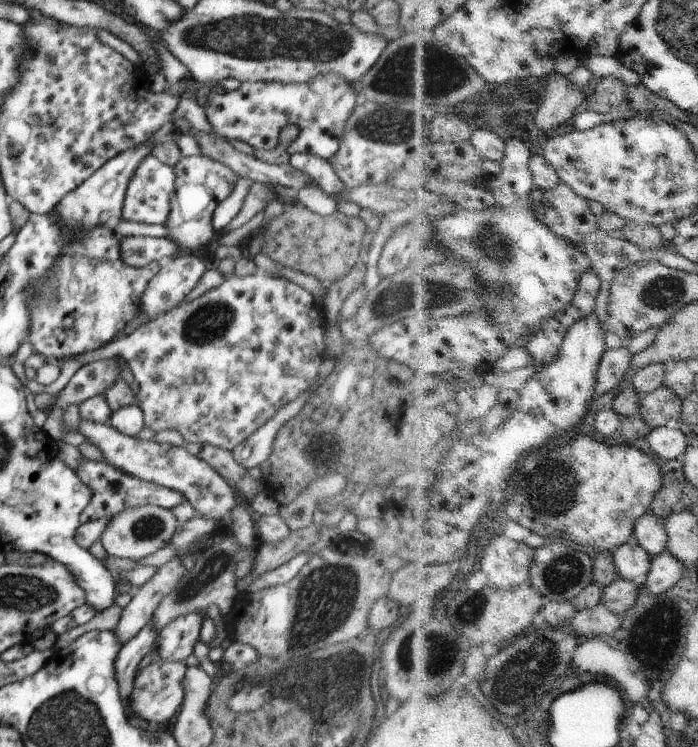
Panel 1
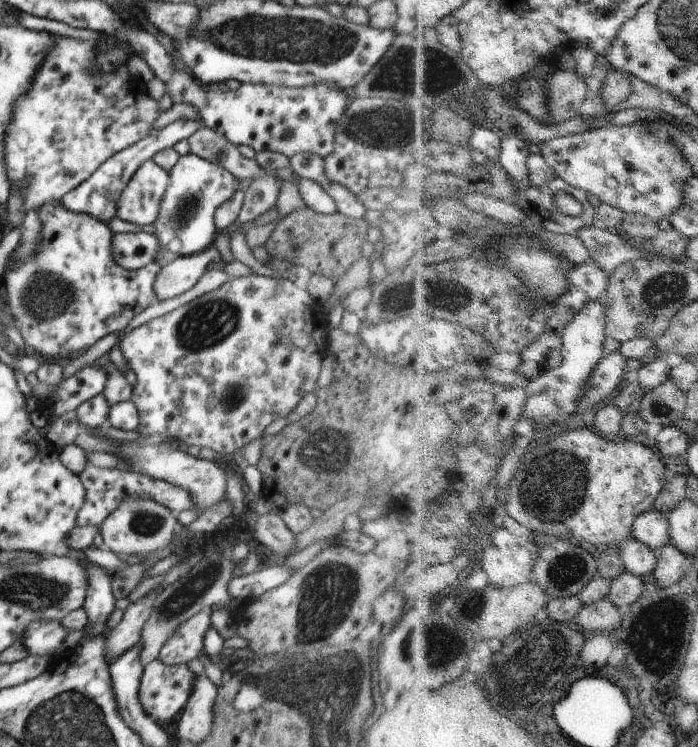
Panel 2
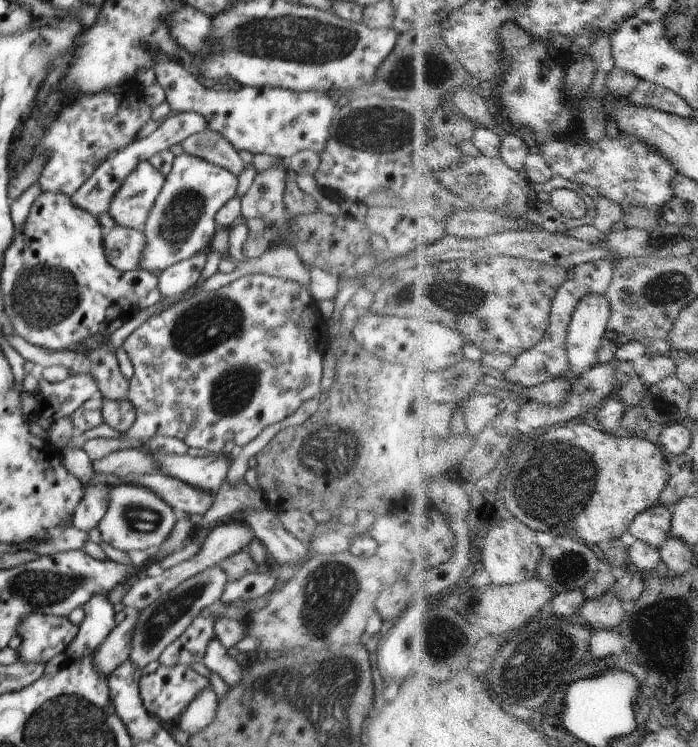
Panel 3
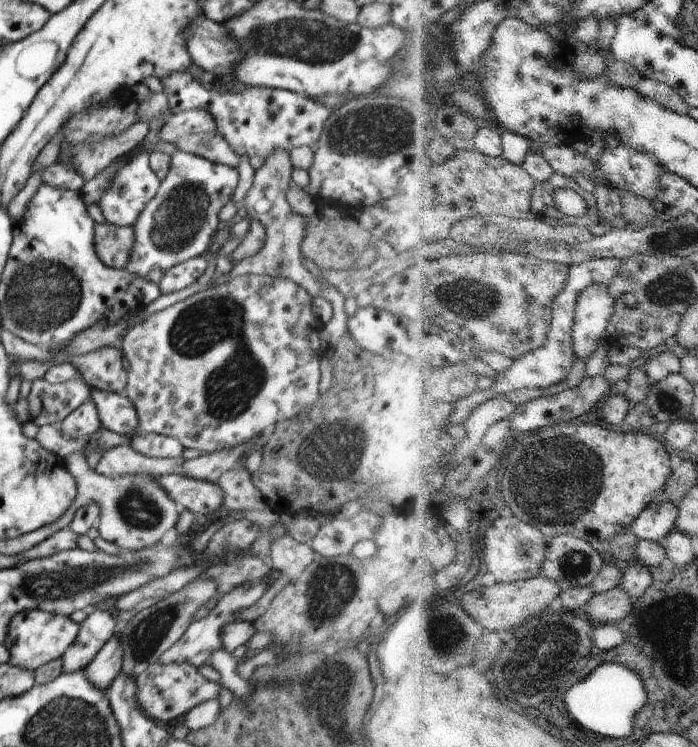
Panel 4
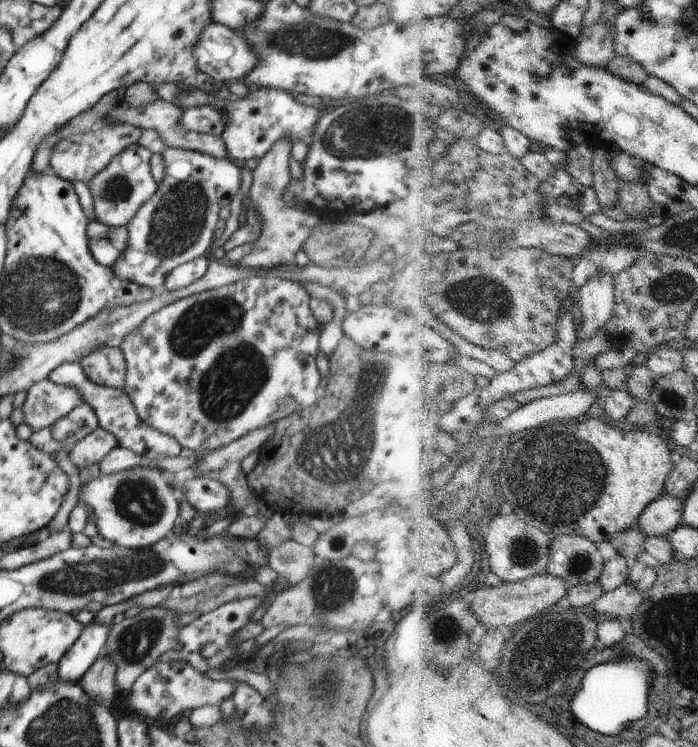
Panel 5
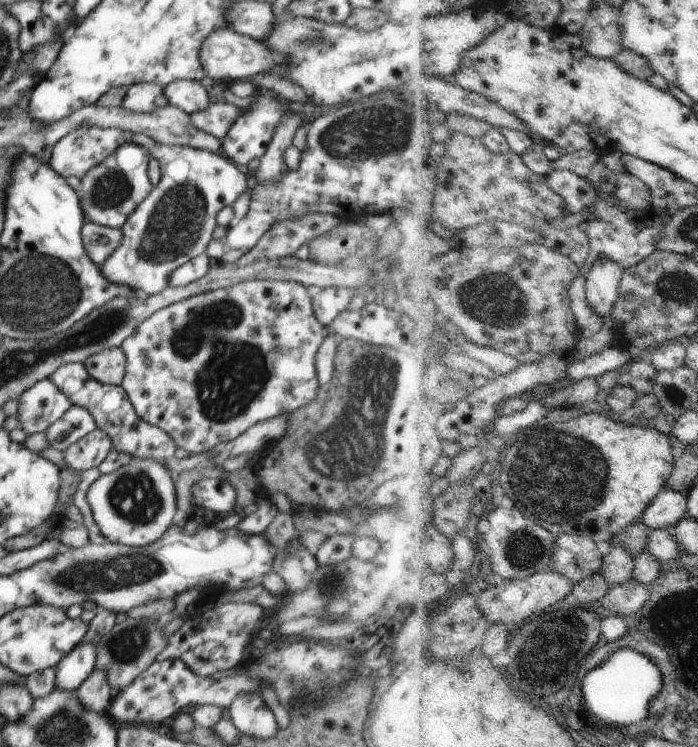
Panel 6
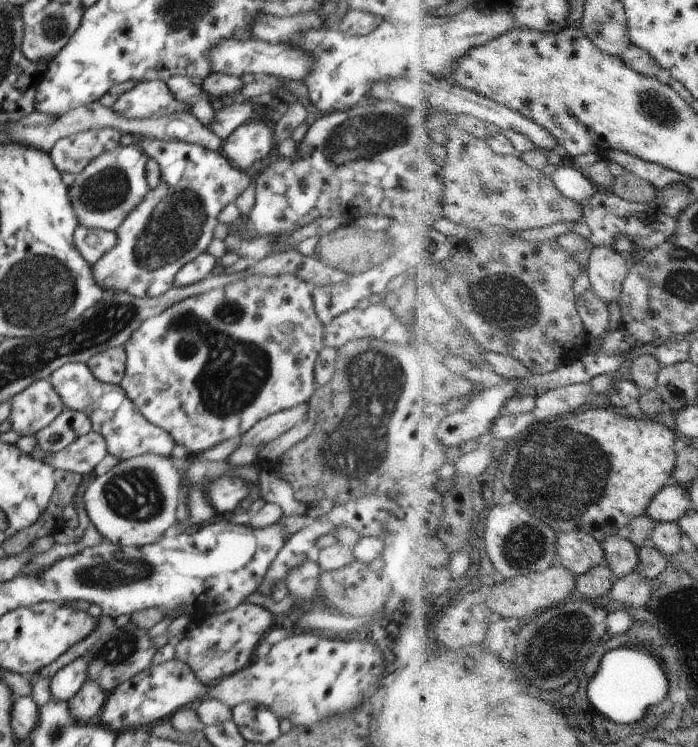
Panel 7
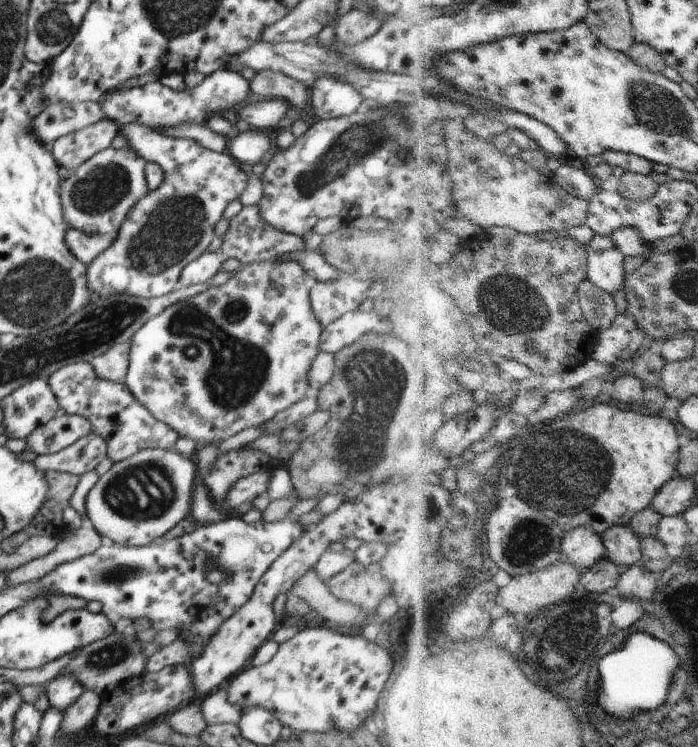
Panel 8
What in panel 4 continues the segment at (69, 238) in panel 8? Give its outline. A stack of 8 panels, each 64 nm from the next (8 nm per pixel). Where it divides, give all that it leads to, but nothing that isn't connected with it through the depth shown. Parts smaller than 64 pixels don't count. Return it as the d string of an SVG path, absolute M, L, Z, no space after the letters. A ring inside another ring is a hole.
M96 224L96 252L102 262L114 269L125 269L134 248L136 234L132 227Z

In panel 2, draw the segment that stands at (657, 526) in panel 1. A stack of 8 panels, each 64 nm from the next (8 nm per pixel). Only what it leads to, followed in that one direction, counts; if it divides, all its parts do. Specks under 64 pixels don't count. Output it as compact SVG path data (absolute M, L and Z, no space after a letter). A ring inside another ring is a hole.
M654 508L638 517L633 534L637 539L655 548L656 552L673 542L669 515Z

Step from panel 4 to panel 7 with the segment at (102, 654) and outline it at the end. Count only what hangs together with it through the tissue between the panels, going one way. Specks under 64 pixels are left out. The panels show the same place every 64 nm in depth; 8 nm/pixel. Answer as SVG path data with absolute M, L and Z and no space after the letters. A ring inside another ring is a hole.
M86 681L82 688L70 699L70 714L74 720L81 725L100 713L101 708L106 704L108 694L106 694L97 683Z

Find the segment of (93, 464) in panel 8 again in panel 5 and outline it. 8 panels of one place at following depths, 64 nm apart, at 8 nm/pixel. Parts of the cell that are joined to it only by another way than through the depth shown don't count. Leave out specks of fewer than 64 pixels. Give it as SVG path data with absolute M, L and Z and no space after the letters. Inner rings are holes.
M99 427L88 436L79 440L68 452L68 458L79 470L98 464L114 447L118 447L117 438Z

